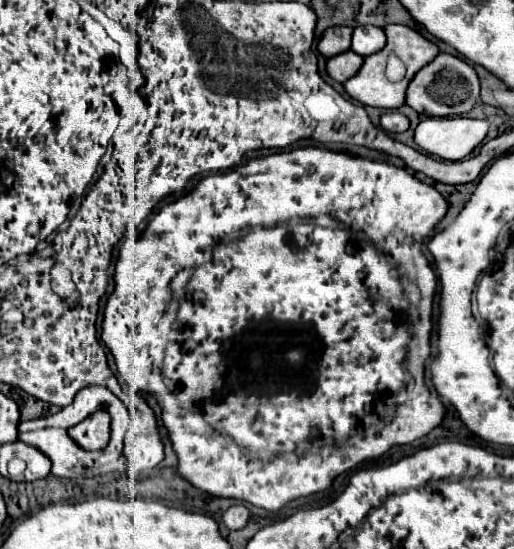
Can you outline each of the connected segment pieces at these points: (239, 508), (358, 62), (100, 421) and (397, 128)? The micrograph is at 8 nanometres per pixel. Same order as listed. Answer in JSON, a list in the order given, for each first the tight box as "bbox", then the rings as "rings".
[{"bbox":[222,504,250,530],"rings":[[[236,504],[236,506],[228,508],[228,510],[222,514],[222,520],[224,520],[224,524],[226,524],[230,530],[240,530],[240,528],[244,528],[244,526],[248,524],[248,520],[250,520],[250,510],[248,510],[246,506],[242,506],[242,504]]]},{"bbox":[326,50,364,84],"rings":[[[348,50],[344,54],[330,58],[328,64],[326,64],[326,70],[328,70],[330,78],[344,84],[346,80],[350,80],[350,76],[358,74],[358,68],[362,68],[362,64],[364,64],[364,58],[358,56],[356,52],[352,52],[352,50]]]},{"bbox":[68,410,110,450],"rings":[[[106,410],[94,412],[94,416],[88,416],[82,424],[70,428],[68,434],[86,450],[102,450],[110,438],[110,414]]]},{"bbox":[380,112,410,132],"rings":[[[388,112],[380,118],[380,124],[386,132],[406,132],[410,128],[410,120],[400,112]]]}]

